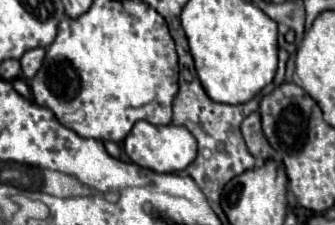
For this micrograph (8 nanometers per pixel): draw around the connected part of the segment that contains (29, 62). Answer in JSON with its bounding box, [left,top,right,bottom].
[20,48,46,78]

